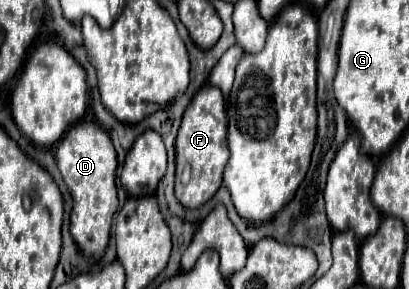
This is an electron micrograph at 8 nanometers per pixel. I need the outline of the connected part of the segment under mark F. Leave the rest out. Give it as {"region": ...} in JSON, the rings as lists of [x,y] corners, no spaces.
{"region":[[[203,85],[187,105],[175,141],[177,151],[177,181],[175,197],[183,207],[197,209],[207,203],[221,187],[221,175],[229,161],[227,149],[227,117],[223,93],[215,85]]]}

